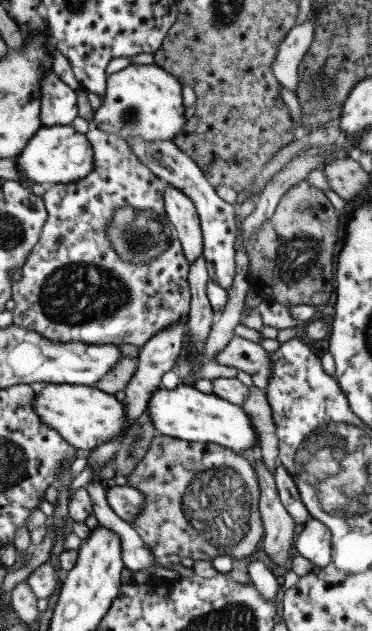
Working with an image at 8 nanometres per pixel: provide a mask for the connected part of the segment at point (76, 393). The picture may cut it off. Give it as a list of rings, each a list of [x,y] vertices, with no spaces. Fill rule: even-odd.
[[[51,383],[36,394],[33,409],[35,415],[59,433],[65,443],[81,452],[89,452],[122,435],[128,416],[121,402],[118,396],[95,386]]]

